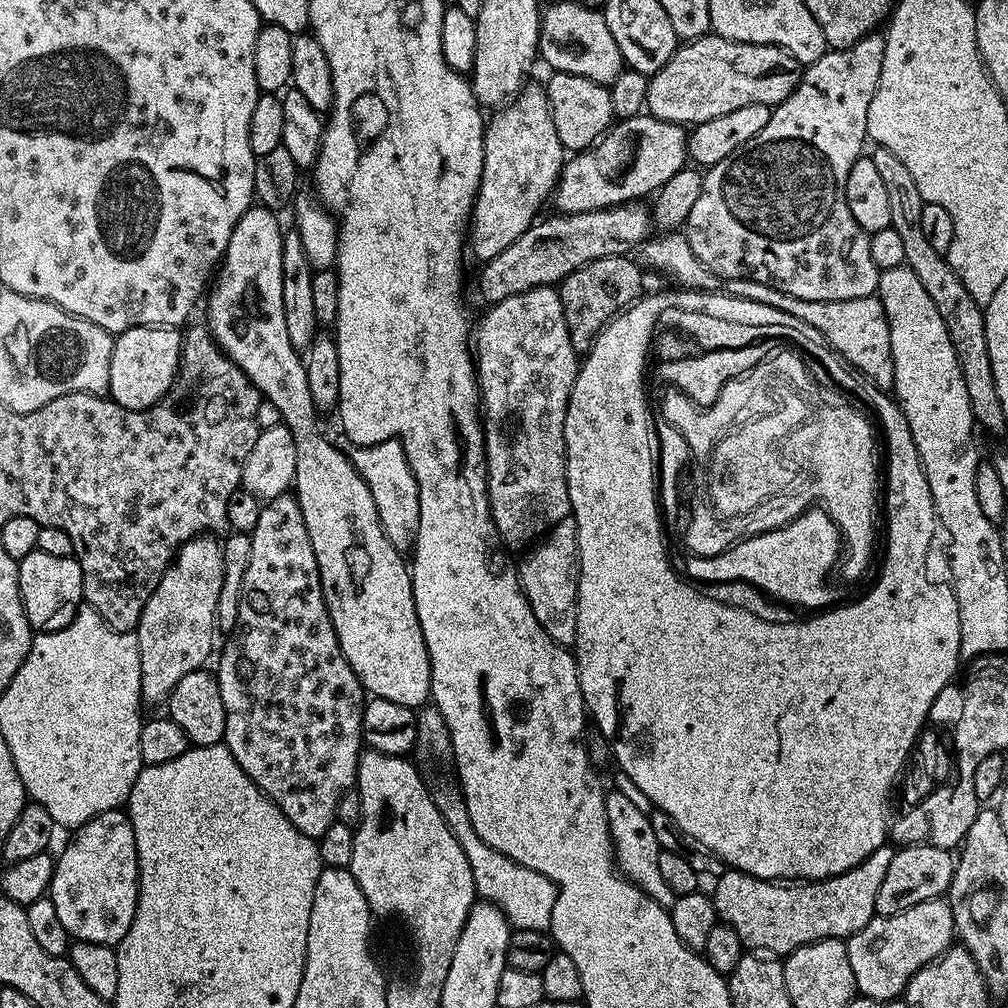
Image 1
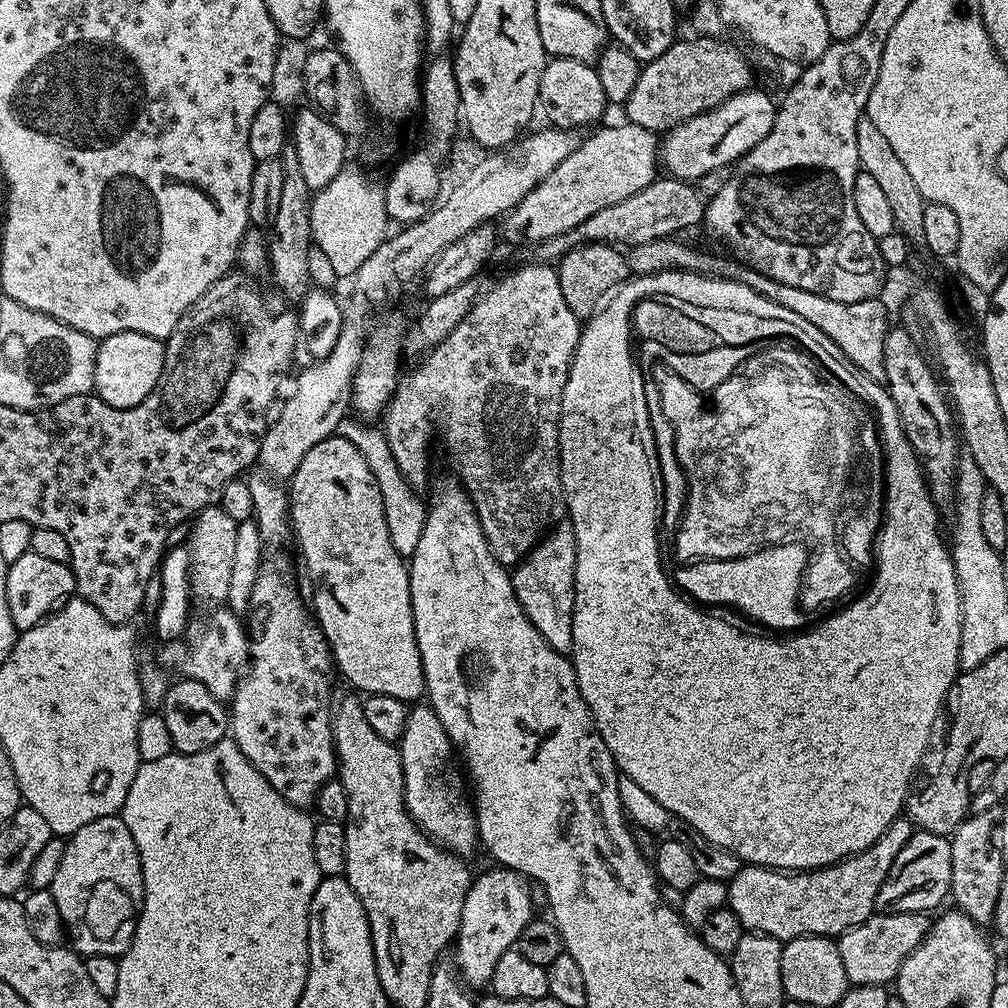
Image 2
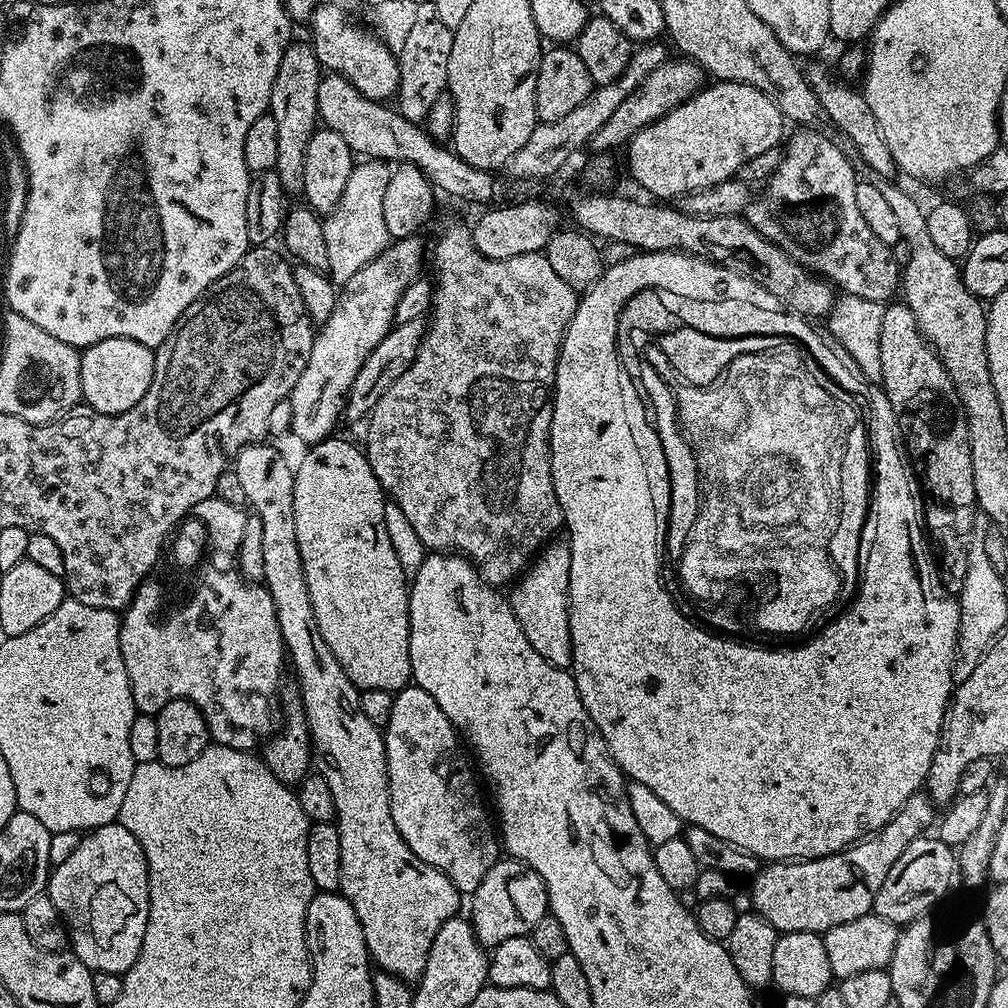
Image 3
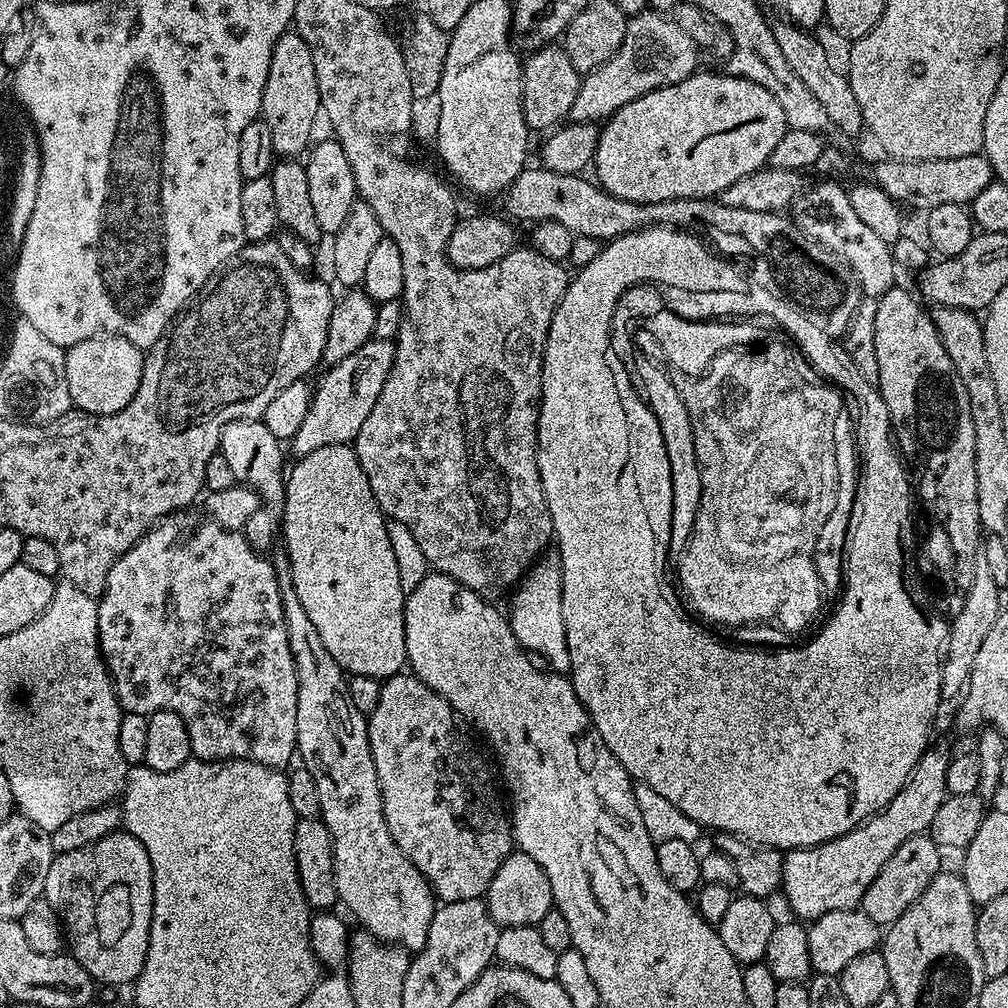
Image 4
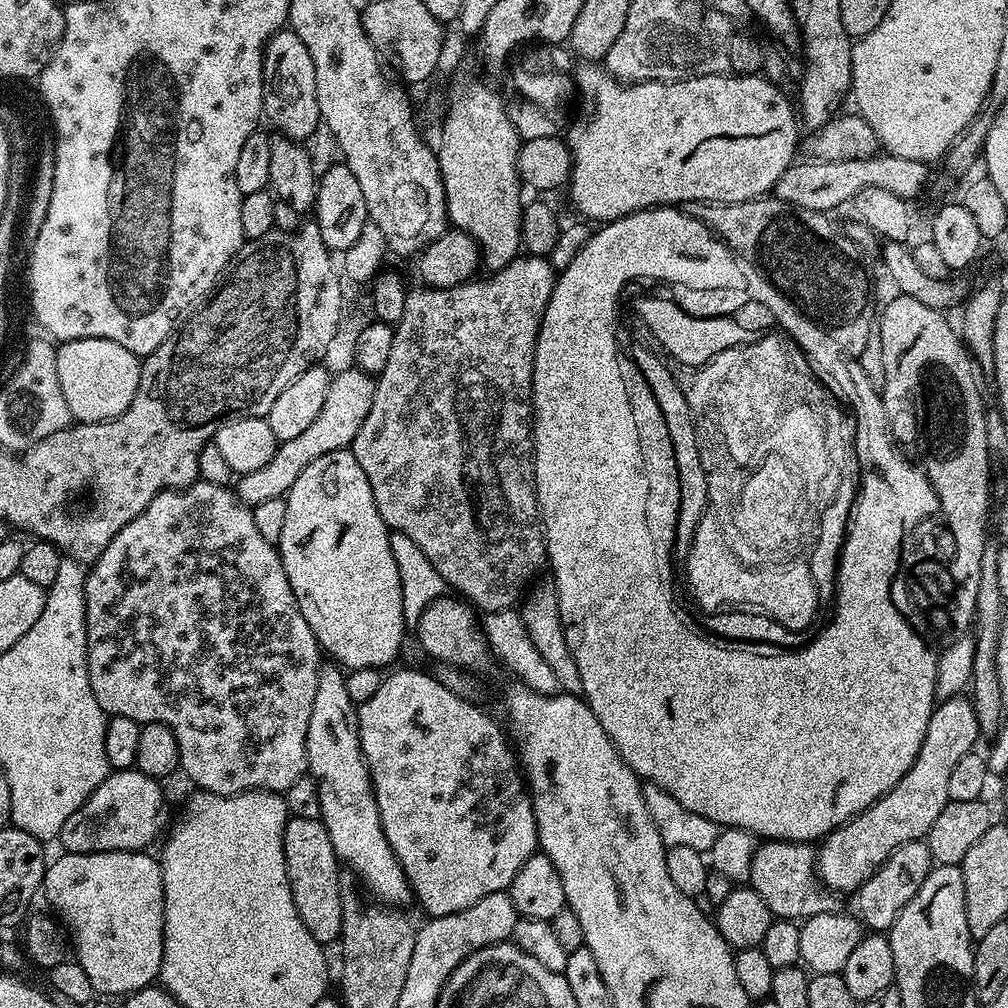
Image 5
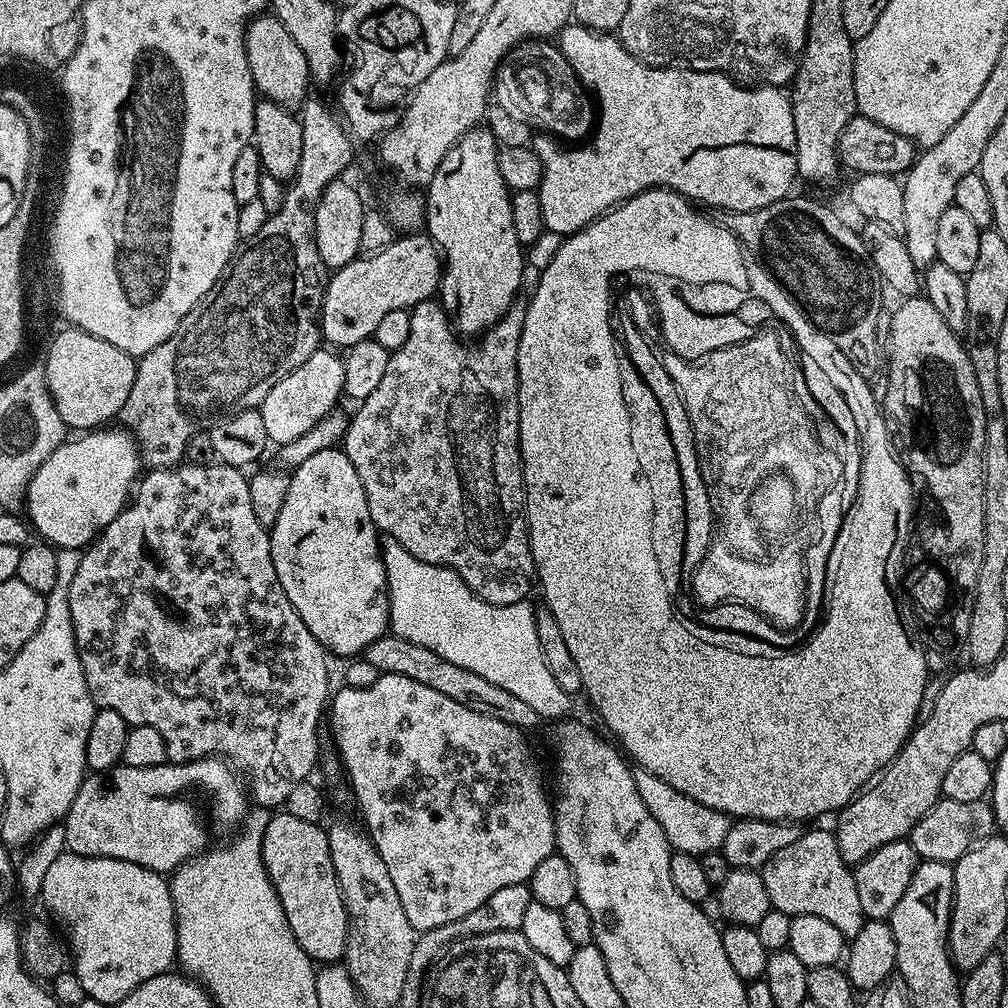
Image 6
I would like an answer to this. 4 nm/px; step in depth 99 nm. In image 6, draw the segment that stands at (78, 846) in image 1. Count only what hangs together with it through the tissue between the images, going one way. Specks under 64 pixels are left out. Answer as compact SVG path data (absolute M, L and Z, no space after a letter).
M65 850L47 868L40 900L52 911L51 919L66 937L85 996L115 1006L130 990L138 990L142 982L150 982L173 967L176 911L168 880L161 873L122 862L122 858L83 856Z

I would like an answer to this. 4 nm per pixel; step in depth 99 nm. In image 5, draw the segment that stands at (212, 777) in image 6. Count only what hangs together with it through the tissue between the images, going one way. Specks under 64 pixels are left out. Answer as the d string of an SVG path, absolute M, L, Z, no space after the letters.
M112 770L90 798L66 818L58 844L64 852L143 852L161 839L169 823L161 781L135 770Z

